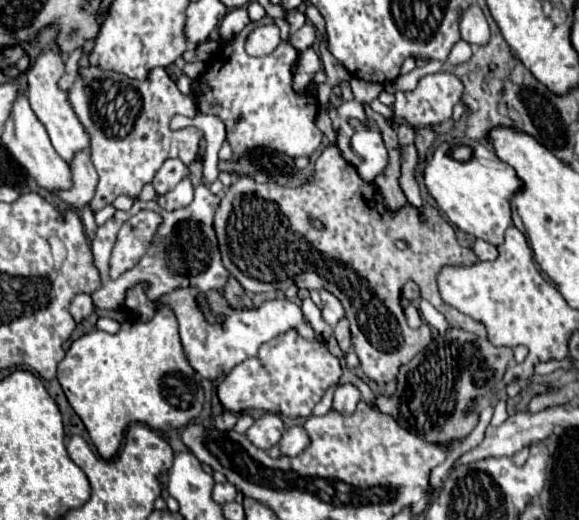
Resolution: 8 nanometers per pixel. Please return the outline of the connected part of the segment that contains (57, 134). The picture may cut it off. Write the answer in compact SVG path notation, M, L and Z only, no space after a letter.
M50 50L50 52L44 52L38 56L38 60L30 68L30 72L26 72L26 82L28 82L28 100L30 100L30 106L36 114L36 118L44 124L54 150L60 154L62 160L66 160L70 164L76 152L88 150L90 136L86 134L86 128L82 126L82 122L78 122L78 116L74 114L74 110L68 102L68 92L64 92L58 86L58 80L62 78L62 74L64 74L64 62L58 52Z

